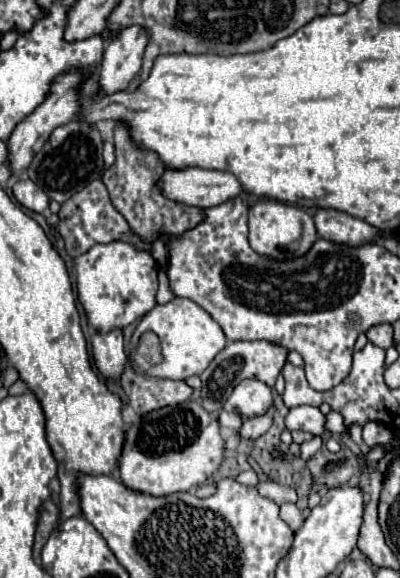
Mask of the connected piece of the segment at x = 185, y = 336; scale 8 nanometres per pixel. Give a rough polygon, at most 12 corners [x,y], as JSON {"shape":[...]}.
{"shape":[[191,299],[155,305],[133,335],[155,331],[157,379],[201,375],[227,343]]}

